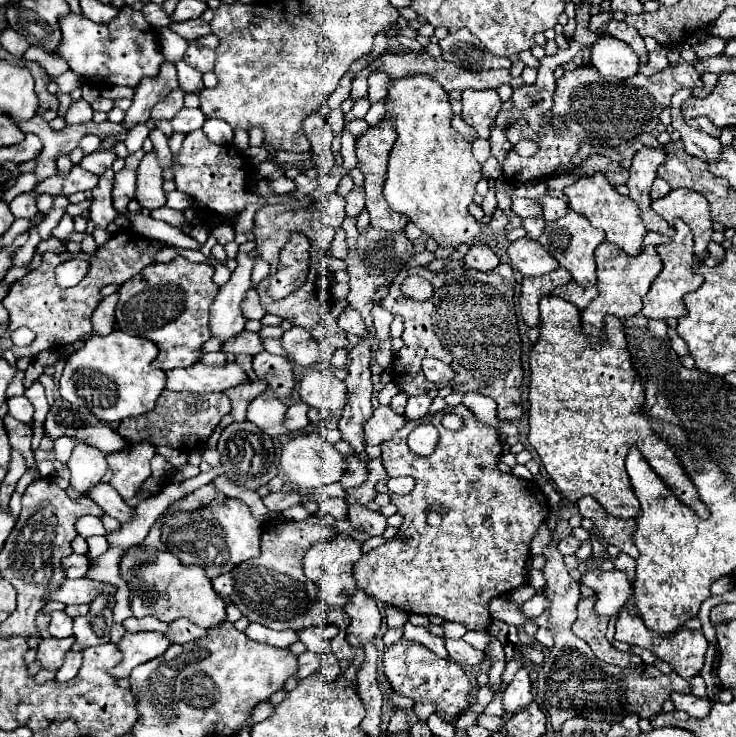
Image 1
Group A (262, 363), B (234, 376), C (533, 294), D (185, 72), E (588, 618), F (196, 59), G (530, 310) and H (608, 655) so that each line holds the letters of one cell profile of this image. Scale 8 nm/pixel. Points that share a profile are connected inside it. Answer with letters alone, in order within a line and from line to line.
A
B
C G
D
E H
F

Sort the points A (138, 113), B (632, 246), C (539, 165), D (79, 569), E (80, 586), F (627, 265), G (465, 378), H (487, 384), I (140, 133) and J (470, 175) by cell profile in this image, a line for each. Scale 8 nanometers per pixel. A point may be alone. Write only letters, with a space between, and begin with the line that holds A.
A
B
C
D
E
F
G H
I
J

